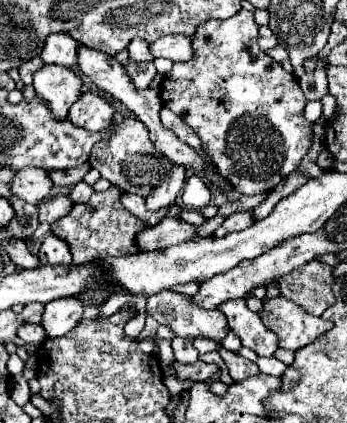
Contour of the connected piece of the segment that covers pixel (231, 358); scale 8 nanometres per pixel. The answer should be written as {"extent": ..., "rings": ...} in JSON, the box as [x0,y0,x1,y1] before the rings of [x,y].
{"extent":[217,343,259,381],"rings":[[[221,343],[217,345],[217,351],[219,351],[221,359],[225,361],[225,365],[227,365],[227,369],[229,369],[229,373],[231,373],[233,381],[243,381],[243,379],[253,377],[253,375],[257,375],[257,373],[259,373],[259,367],[257,367],[253,361],[249,361],[249,359],[245,359],[245,357],[241,357],[239,353],[233,353],[233,351],[223,349],[223,345],[221,345]]]}

